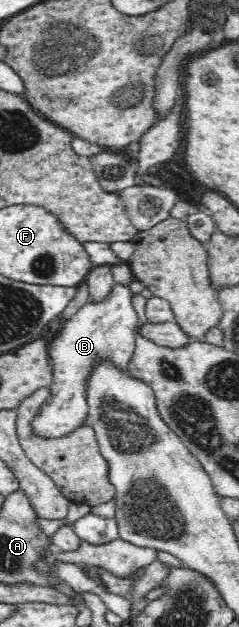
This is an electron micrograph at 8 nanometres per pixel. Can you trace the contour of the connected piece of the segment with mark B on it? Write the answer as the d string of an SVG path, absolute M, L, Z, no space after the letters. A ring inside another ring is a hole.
M122 285L114 288L100 302L87 302L68 322L61 327L47 344L47 354L52 365L52 382L48 386L50 395L30 420L34 437L38 439L60 439L76 433L89 424L88 380L94 368L109 362L114 368L127 370L131 359L138 312L132 307L130 291Z

